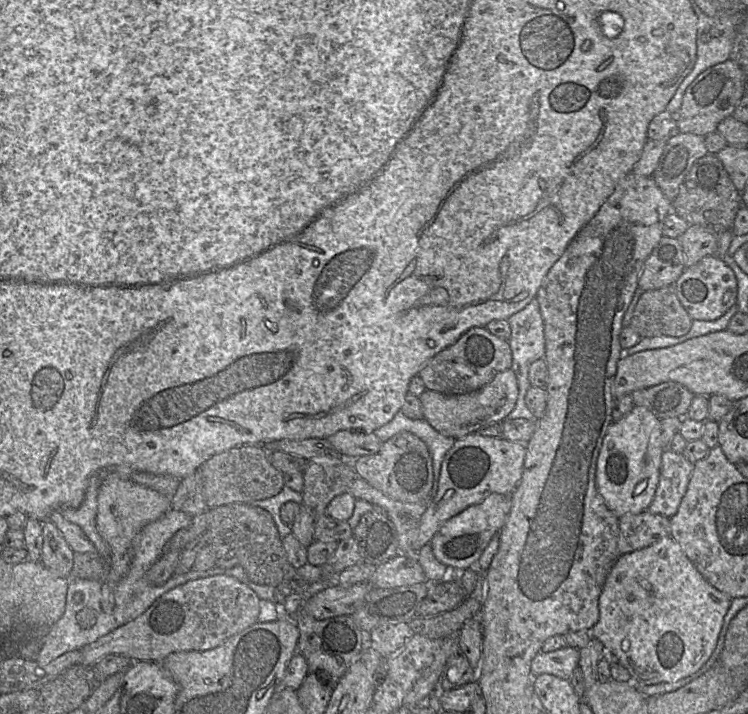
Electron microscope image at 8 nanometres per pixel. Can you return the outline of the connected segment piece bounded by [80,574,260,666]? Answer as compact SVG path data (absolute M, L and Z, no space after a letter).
M218 574L190 580L161 595L134 620L84 646L80 663L93 666L108 654L159 662L174 652L215 648L258 621L259 601L250 587L232 576Z

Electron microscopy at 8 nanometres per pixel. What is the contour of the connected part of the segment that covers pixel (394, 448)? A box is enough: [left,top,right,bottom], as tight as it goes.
[353,431,433,502]

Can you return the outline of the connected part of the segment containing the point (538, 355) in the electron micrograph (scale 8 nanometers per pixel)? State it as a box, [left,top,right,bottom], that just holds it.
[508,298,545,420]

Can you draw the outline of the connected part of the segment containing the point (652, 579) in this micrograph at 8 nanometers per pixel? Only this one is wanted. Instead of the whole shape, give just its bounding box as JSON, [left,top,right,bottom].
[589,536,732,685]

